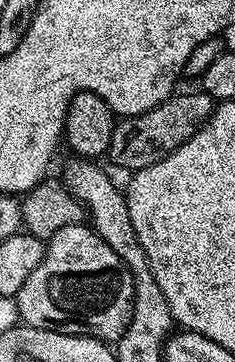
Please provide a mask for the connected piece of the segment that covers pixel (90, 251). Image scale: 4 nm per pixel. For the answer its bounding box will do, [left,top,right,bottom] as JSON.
[16,222,134,345]

